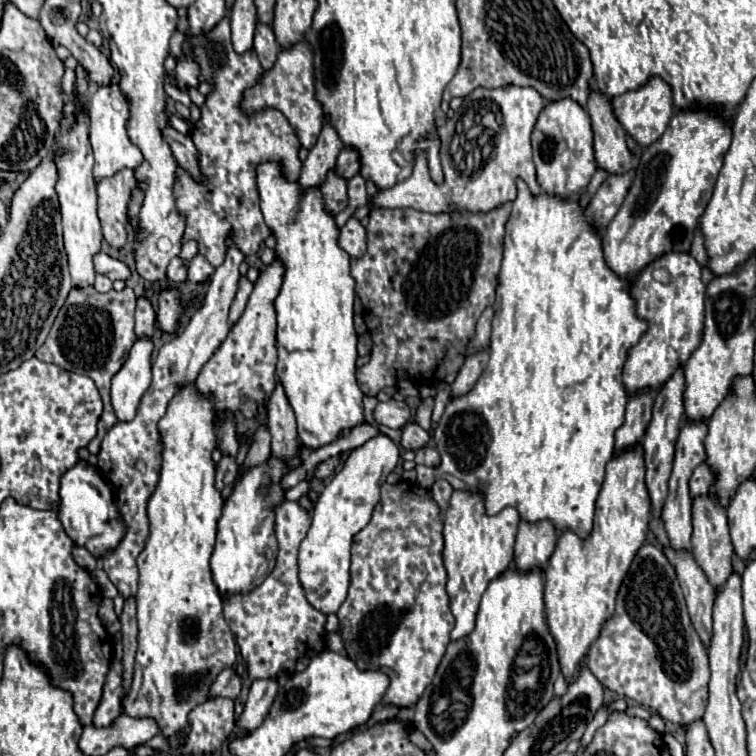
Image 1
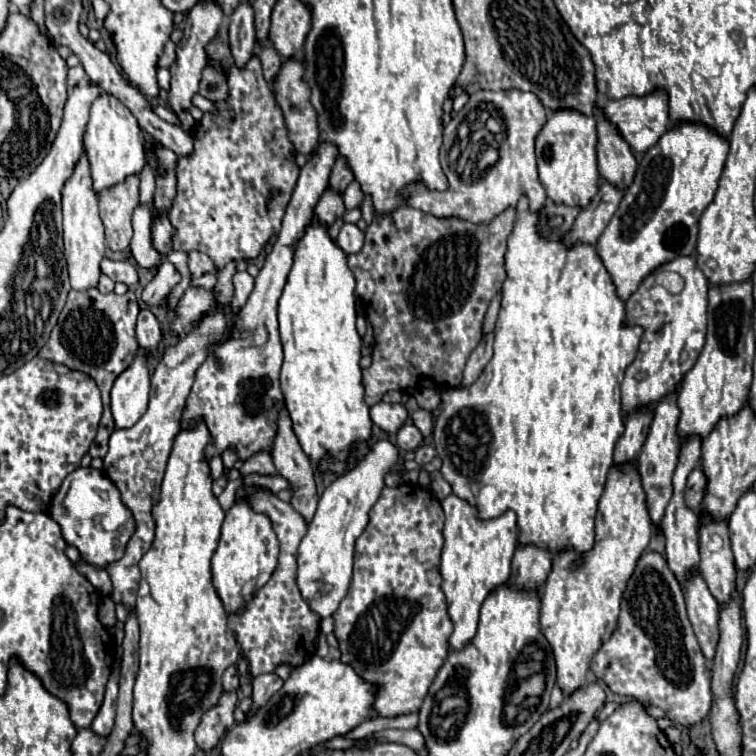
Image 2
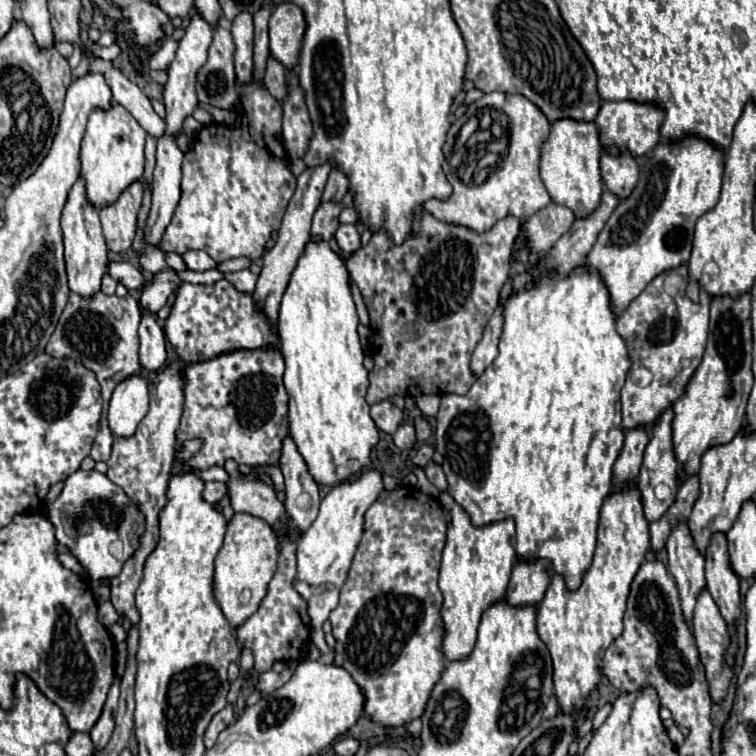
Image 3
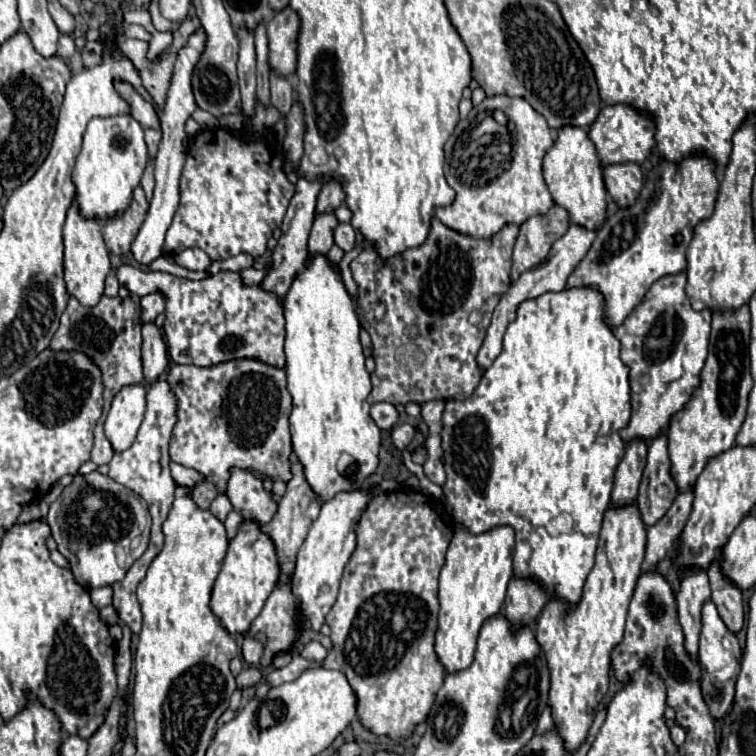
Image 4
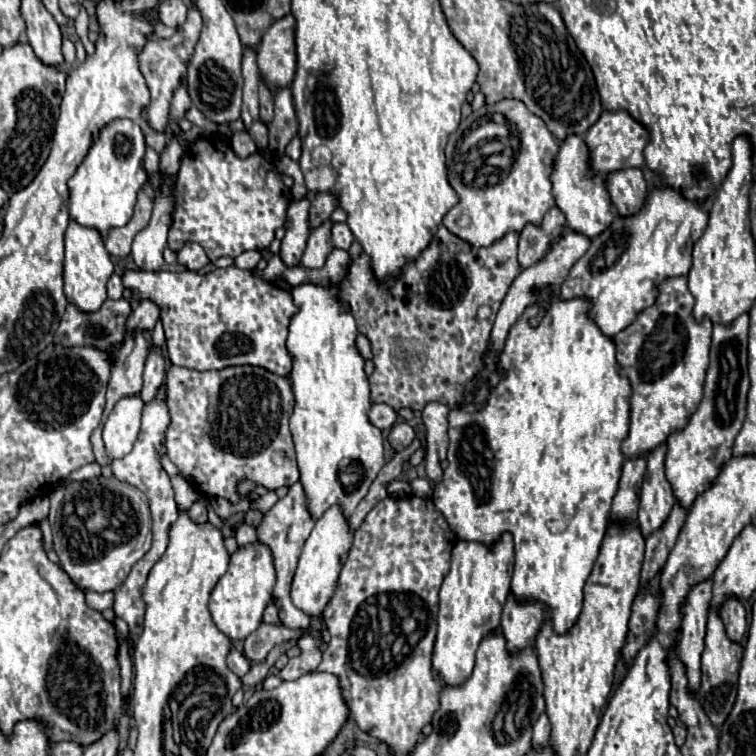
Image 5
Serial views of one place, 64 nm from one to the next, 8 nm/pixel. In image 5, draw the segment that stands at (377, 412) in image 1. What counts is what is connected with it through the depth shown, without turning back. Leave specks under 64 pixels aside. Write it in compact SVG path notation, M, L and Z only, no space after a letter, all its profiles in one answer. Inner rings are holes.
M372 404L368 416L370 416L372 424L374 424L376 428L380 428L380 430L392 428L394 422L396 422L396 418L398 418L396 412L394 412L388 404Z

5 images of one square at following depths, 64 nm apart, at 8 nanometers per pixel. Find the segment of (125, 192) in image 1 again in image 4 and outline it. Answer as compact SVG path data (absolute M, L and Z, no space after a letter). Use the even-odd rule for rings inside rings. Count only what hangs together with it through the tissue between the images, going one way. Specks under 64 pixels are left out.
M138 186L134 190L134 202L124 212L124 216L110 218L102 224L106 248L118 256L124 256L126 252L130 252L130 244L136 238L140 226L144 224L146 214L148 214L148 200L146 200L142 186Z

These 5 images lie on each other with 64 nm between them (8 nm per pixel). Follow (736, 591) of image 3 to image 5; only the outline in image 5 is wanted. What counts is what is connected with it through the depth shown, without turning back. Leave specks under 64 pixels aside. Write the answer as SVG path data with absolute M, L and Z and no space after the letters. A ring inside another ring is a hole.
M740 600L724 602L724 606L720 610L720 618L724 622L728 638L732 642L742 642L742 638L748 630L748 624L746 624L746 612L744 612L744 606L740 604Z

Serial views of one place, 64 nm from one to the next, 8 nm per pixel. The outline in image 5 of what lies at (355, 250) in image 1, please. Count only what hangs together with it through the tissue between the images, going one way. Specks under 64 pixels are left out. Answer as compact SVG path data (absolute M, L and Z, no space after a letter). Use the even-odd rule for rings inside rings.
M334 224L332 226L332 246L334 248L342 248L342 250L348 250L350 244L354 242L354 236L350 232L350 228L346 224Z

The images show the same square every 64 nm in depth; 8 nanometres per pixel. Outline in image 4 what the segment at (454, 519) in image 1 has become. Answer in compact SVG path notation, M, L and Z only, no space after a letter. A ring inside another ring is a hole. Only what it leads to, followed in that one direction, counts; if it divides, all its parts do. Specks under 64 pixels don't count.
M456 526L454 538L446 552L446 564L440 572L440 614L438 614L438 632L436 632L436 656L444 666L446 674L460 672L470 668L474 660L476 640L482 624L488 618L500 614L508 582L512 578L512 554L514 554L514 530L510 526L498 526L480 536L472 536L468 530Z

